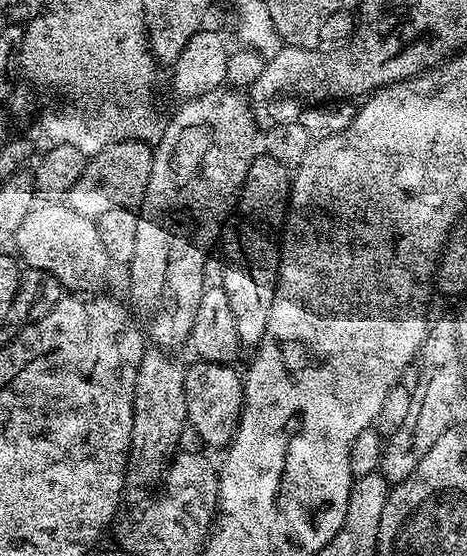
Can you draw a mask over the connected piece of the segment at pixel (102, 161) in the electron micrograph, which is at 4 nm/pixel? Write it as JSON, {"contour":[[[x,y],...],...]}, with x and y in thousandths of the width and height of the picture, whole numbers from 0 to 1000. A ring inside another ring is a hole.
{"contour":[[[266,250],[184,288],[184,302],[146,345],[146,369],[171,383],[208,390],[240,372],[293,374],[313,356],[317,318],[325,318],[330,264],[296,250]]]}

